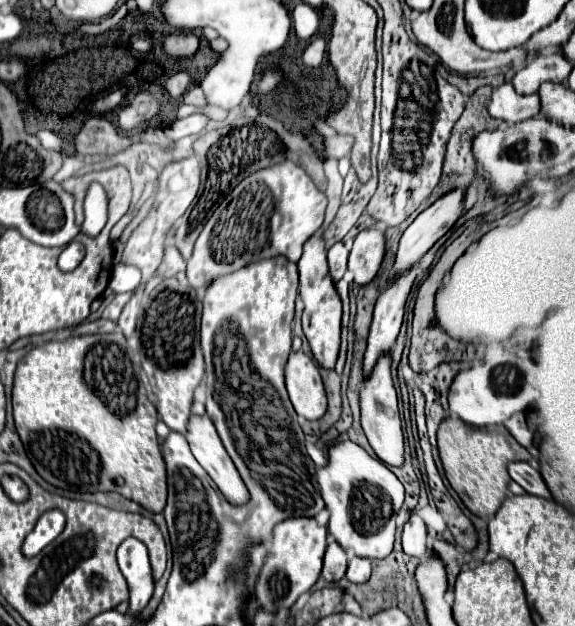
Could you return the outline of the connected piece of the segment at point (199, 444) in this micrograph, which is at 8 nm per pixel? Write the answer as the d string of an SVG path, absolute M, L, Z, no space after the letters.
M194 414L190 416L186 440L190 444L194 458L210 474L210 478L216 482L220 492L232 504L248 502L248 490L238 470L234 468L230 456L226 454L216 434L216 428L208 416L194 416Z

